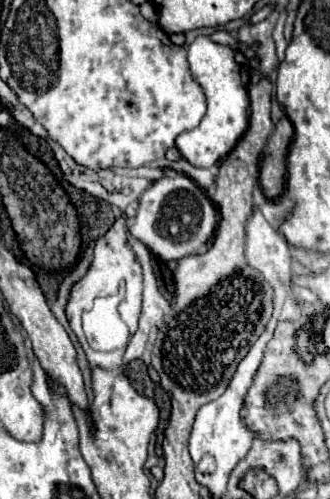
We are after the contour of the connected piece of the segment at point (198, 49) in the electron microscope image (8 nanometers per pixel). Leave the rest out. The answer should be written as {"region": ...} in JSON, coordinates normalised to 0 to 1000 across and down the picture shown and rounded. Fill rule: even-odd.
{"region":[[[597,74],[570,94],[567,120],[579,134],[579,150],[591,166],[609,170],[627,194],[627,226],[609,238],[603,255],[561,263],[536,275],[536,299],[555,319],[567,319],[591,335],[645,335],[670,323],[718,287],[718,279],[742,267],[755,246],[755,186],[748,186],[748,158],[730,146],[755,150],[761,130],[755,118],[700,94],[676,94],[645,86],[633,74]]]}

